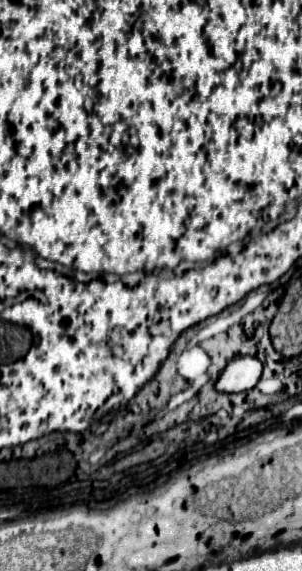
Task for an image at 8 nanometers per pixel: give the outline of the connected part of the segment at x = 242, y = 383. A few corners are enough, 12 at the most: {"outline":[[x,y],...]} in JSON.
{"outline":[[251,355],[229,359],[215,391],[241,393],[261,379],[263,363]]}

